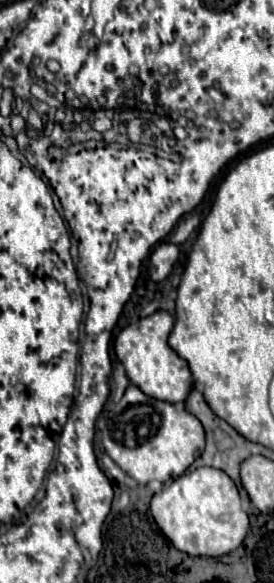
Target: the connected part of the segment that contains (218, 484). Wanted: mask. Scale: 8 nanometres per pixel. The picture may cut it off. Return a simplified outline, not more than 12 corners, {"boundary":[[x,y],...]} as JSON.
{"boundary":[[199,467],[151,499],[191,557],[235,551],[249,517],[227,473]]}

